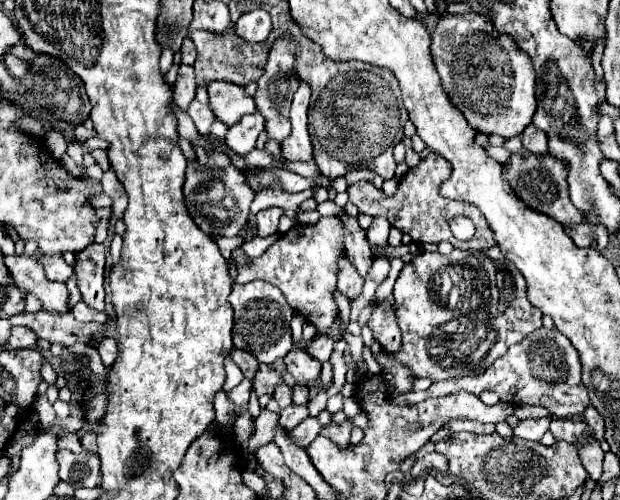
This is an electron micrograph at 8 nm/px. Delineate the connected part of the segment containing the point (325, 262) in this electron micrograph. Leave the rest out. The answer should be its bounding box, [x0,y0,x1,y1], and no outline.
[234,217,344,331]

